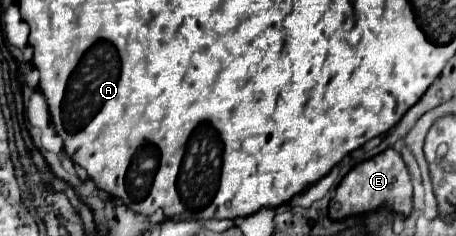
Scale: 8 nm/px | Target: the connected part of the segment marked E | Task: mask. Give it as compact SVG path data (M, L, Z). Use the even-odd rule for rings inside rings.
M387 148L385 152L373 156L371 160L359 162L355 168L351 168L345 174L345 178L335 190L335 196L329 202L329 216L333 220L341 220L351 214L375 210L377 206L383 206L383 204L407 216L411 212L411 196L413 196L413 188L411 188L409 172L403 158L395 148ZM359 198L365 198L365 200L359 200Z

